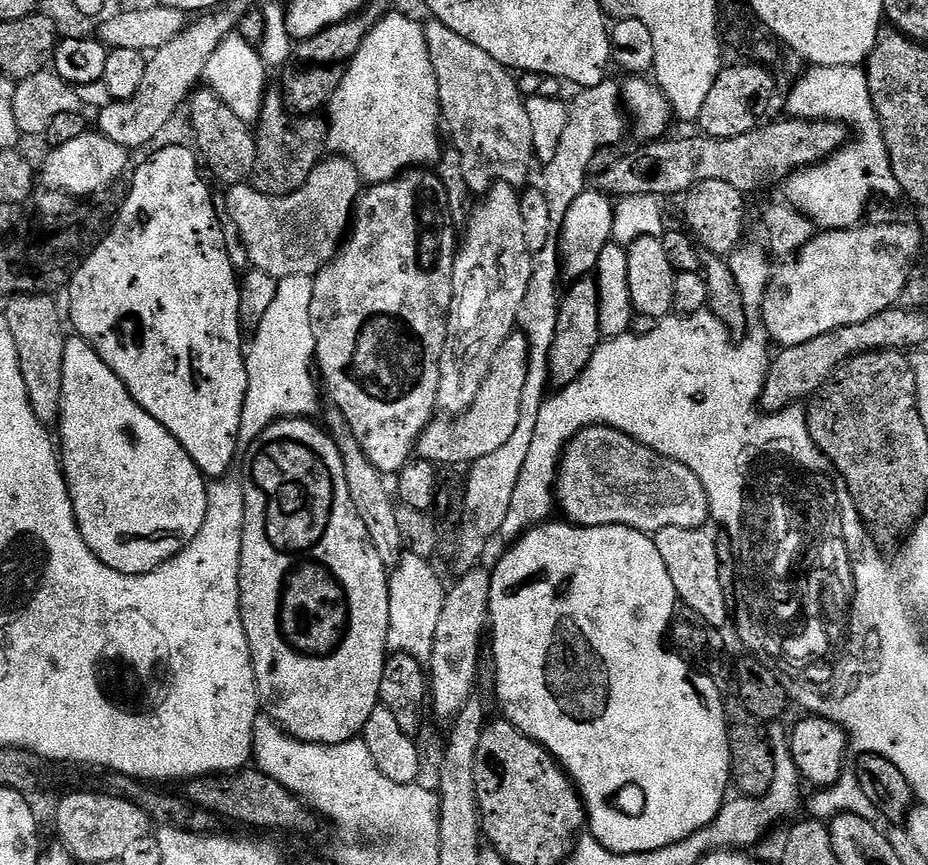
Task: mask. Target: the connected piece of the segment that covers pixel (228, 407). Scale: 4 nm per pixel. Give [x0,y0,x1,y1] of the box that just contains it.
[66,144,248,478]

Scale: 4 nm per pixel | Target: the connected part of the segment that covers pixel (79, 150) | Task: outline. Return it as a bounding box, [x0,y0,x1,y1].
[38,130,129,198]

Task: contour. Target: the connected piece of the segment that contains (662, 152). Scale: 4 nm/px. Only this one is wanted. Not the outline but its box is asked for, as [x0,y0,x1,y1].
[598,119,849,198]

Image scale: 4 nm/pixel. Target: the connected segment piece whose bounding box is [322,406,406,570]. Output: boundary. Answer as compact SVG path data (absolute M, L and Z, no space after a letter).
M335 406L329 407L329 409L324 420L322 419L322 424L342 454L342 462L346 470L346 486L350 486L350 502L354 502L354 510L358 514L358 518L362 518L362 526L366 526L366 534L370 538L378 558L382 558L385 568L392 570L406 552L402 542L402 533L398 530L397 505L394 503L393 493L390 491L389 485L388 488L384 485L385 477L382 473L366 458L362 446L356 441L350 430L343 412Z

